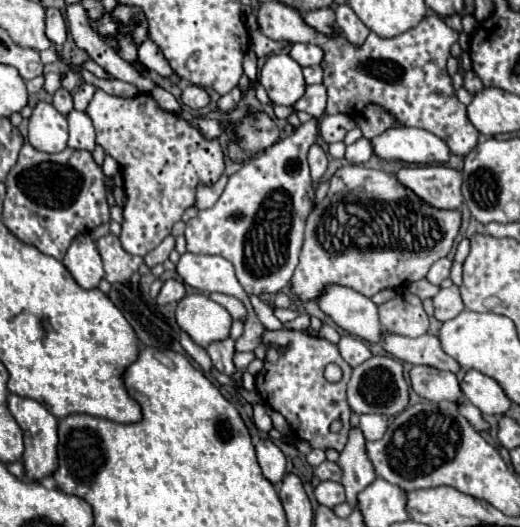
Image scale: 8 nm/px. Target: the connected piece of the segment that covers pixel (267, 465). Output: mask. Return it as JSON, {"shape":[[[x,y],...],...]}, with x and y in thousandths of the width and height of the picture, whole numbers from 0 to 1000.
{"shape":[[[512,831],[492,843],[492,861],[496,861],[496,877],[500,877],[508,903],[523,918],[542,915],[542,907],[550,899],[550,869],[546,869],[542,854],[519,831]]]}

